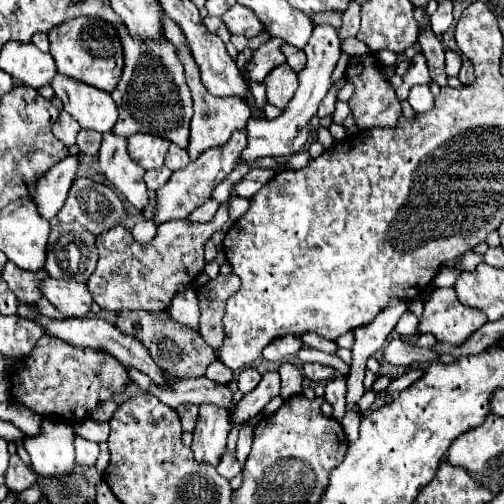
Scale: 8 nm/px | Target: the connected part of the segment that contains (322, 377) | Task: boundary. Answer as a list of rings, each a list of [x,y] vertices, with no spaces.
[[[305,363],[305,365],[303,365],[303,373],[305,373],[307,379],[311,379],[311,381],[327,381],[327,379],[333,377],[335,369],[325,367],[325,365],[319,365],[319,363]]]

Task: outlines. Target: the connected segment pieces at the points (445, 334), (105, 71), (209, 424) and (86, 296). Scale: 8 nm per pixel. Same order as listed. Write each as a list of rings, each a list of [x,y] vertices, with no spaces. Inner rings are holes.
[[[437,289],[423,305],[425,311],[419,321],[419,333],[433,333],[437,341],[451,345],[461,345],[479,325],[487,323],[483,313],[457,299],[455,289]]]
[[[77,17],[71,21],[63,21],[61,25],[55,25],[49,31],[49,43],[51,43],[51,57],[55,59],[57,71],[61,75],[93,85],[107,93],[115,89],[123,71],[123,51],[119,39],[115,37],[113,25],[105,25],[105,21],[99,19]]]
[[[201,405],[199,425],[193,431],[193,455],[197,463],[217,467],[221,463],[225,441],[231,431],[227,425],[229,413],[217,405]]]
[[[47,277],[41,283],[41,295],[47,297],[49,303],[65,317],[87,317],[93,303],[85,283],[59,281],[53,277]]]

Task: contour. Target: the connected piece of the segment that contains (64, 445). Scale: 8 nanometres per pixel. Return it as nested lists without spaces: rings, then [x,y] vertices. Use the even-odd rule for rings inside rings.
[[[45,417],[41,431],[23,439],[23,447],[31,457],[31,465],[43,475],[63,475],[75,465],[73,427],[61,417]]]

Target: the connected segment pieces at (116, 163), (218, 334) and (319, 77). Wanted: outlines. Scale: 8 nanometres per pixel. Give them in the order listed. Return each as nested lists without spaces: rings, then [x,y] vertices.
[[[113,133],[103,135],[103,145],[99,149],[99,167],[109,183],[123,195],[123,199],[137,207],[143,209],[149,203],[147,187],[143,181],[145,169],[139,169],[127,157],[127,145],[123,137],[115,137]]]
[[[219,275],[217,279],[211,279],[207,285],[203,285],[197,291],[199,297],[199,333],[201,337],[217,349],[223,343],[223,313],[225,313],[225,301],[241,287],[239,277],[231,275]]]
[[[317,25],[311,41],[305,45],[305,55],[307,55],[307,65],[303,71],[299,71],[299,87],[289,101],[289,105],[283,109],[279,117],[273,121],[267,119],[257,119],[255,115],[247,121],[247,145],[239,155],[239,163],[253,163],[259,157],[287,157],[293,153],[299,153],[301,147],[305,145],[309,137],[309,119],[317,113],[317,107],[321,99],[327,95],[327,89],[331,87],[331,73],[339,61],[341,55],[341,43],[335,27],[331,25]]]

